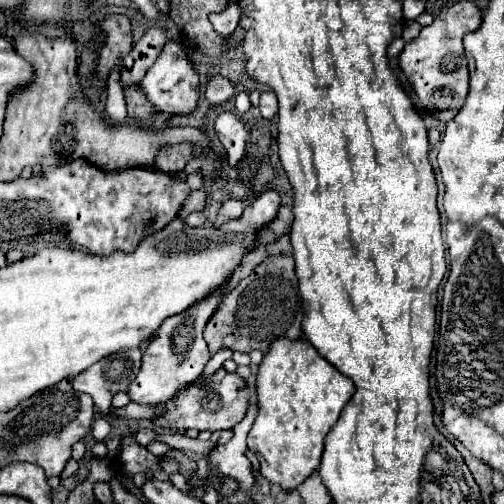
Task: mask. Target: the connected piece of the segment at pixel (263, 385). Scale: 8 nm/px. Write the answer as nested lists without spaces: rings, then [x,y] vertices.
[[[278,338],[258,370],[258,416],[248,432],[248,448],[260,460],[260,472],[282,490],[296,490],[322,462],[324,438],[334,428],[356,388],[328,364],[306,340]]]

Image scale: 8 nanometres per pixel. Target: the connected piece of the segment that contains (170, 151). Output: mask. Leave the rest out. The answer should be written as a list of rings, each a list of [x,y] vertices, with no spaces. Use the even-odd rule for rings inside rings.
[[[170,146],[160,148],[160,170],[178,172],[184,168],[184,160],[192,158],[192,148],[186,146]]]

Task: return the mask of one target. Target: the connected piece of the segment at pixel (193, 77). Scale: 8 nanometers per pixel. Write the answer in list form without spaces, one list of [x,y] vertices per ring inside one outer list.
[[[176,36],[168,40],[158,56],[158,60],[152,64],[152,68],[146,72],[142,78],[142,88],[146,90],[146,98],[158,108],[158,112],[168,112],[168,114],[190,114],[196,108],[198,96],[200,96],[200,76],[190,62],[188,48],[184,44],[182,36]]]

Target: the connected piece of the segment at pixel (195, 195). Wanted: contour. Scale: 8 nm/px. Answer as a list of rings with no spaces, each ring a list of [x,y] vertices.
[[[196,190],[190,193],[190,196],[183,203],[179,218],[184,219],[184,209],[192,209],[192,211],[202,211],[205,207],[206,193],[204,190]]]

